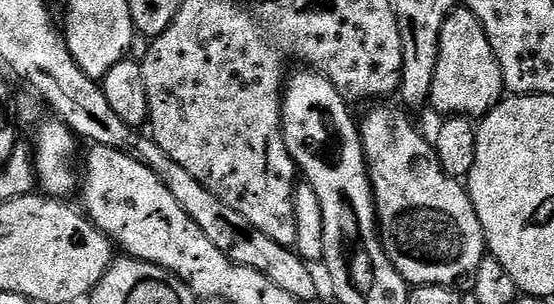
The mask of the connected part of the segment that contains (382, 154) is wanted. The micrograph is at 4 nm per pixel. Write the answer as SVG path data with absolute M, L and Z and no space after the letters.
M404 107L373 108L365 117L360 117L361 145L365 151L365 163L369 166L369 181L373 183L373 200L377 204L377 223L381 245L387 258L399 270L410 286L418 284L456 285L460 276L472 277L483 259L486 247L481 235L481 223L475 218L457 220L457 208L467 214L473 212L466 185L458 177L449 176L437 157L437 149L425 141L425 136L413 125L413 120Z

